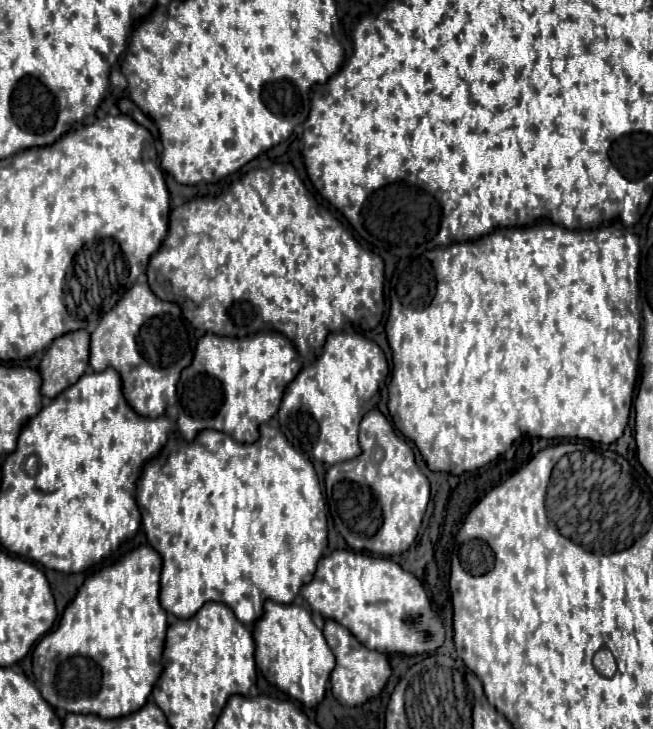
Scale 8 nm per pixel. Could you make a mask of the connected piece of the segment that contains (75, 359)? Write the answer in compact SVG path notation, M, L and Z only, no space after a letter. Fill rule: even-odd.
M77 330L69 332L47 348L41 360L41 376L43 388L41 394L49 400L59 396L59 392L67 390L75 384L89 368L89 332Z

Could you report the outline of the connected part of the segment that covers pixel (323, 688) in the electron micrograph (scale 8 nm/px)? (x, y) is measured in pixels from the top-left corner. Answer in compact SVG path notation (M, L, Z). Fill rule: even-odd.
M267 600L265 614L255 622L253 638L257 644L255 660L263 676L287 696L307 708L317 708L327 692L327 682L335 668L335 656L329 650L323 632L313 624L311 614L299 604L277 604Z

